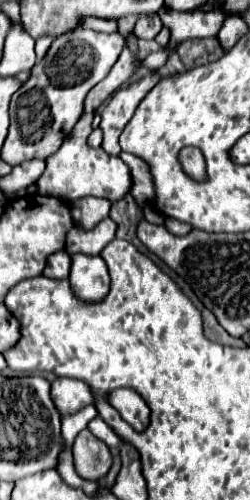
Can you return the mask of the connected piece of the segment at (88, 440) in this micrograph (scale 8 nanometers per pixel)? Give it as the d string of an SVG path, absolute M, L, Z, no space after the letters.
M83 429L73 443L73 457L75 457L75 471L83 479L95 481L103 477L111 467L111 453L103 441L91 435L89 429Z

